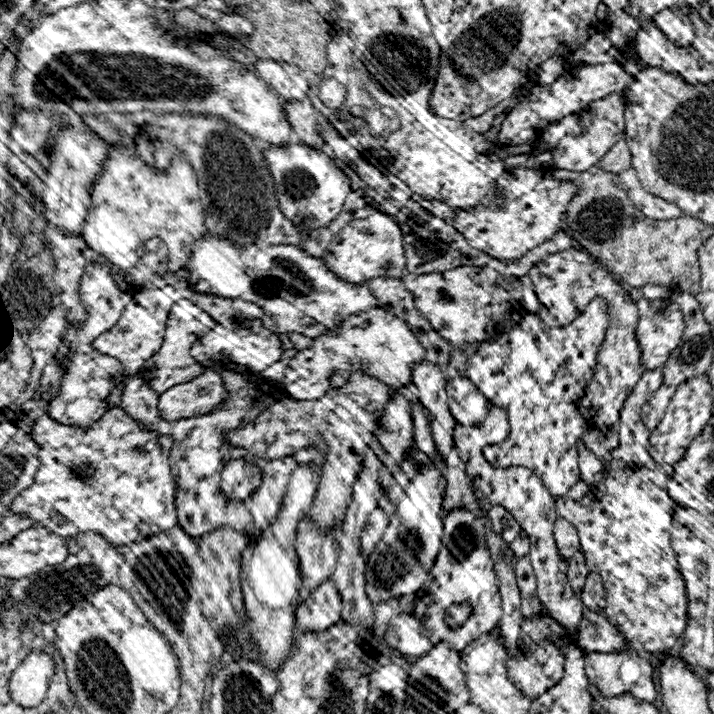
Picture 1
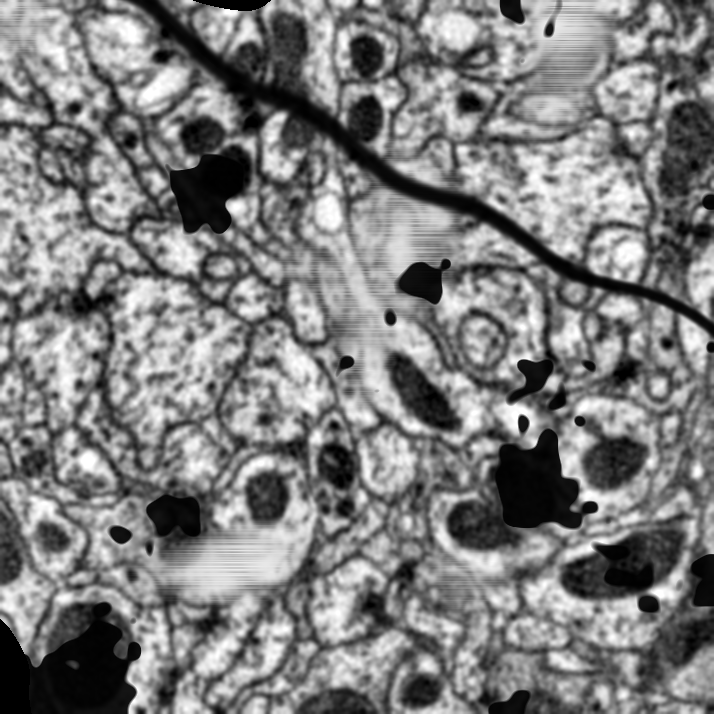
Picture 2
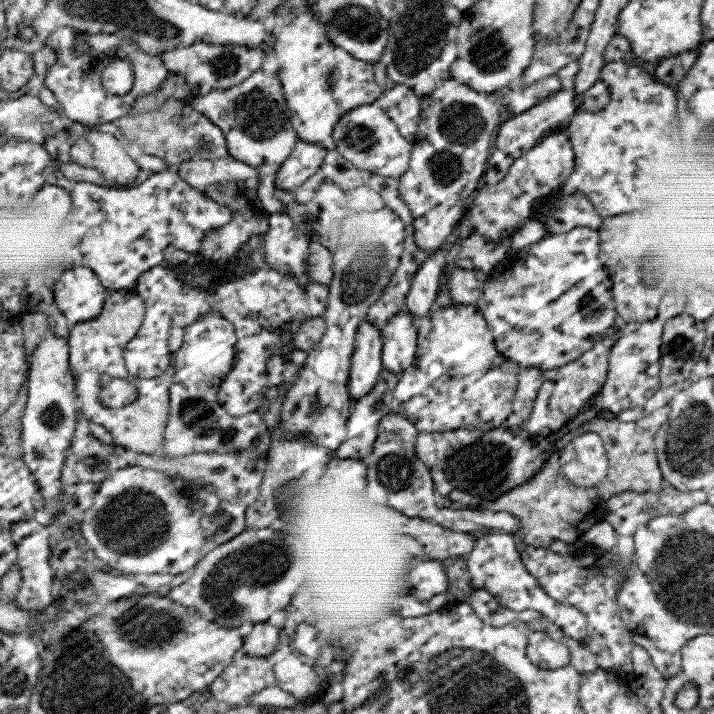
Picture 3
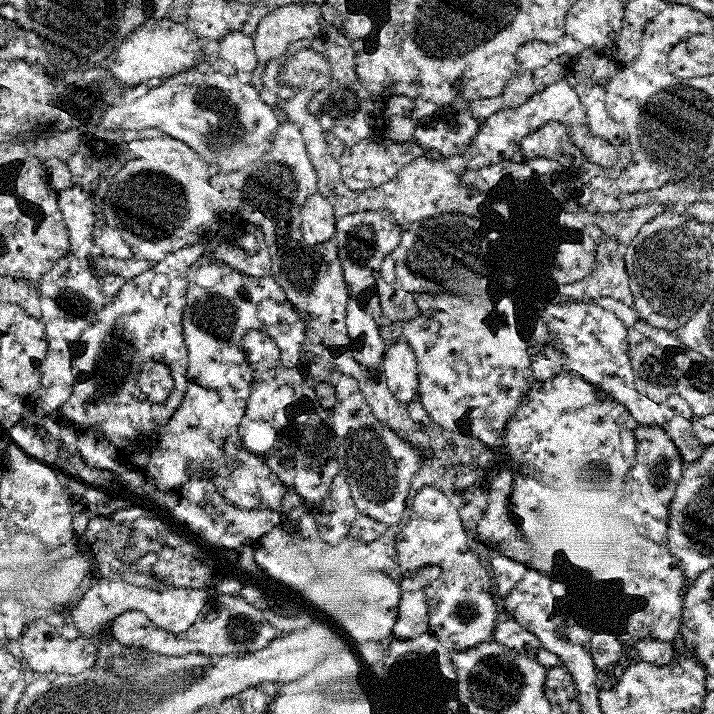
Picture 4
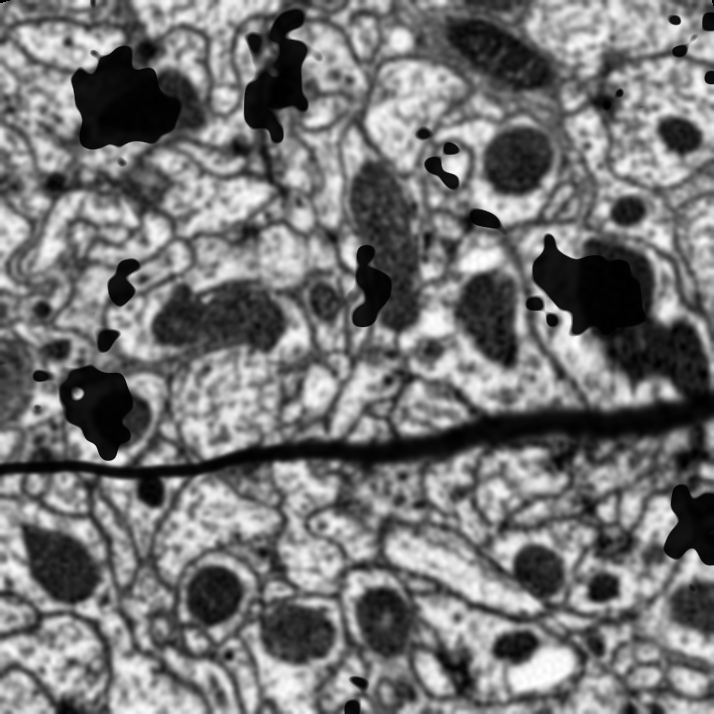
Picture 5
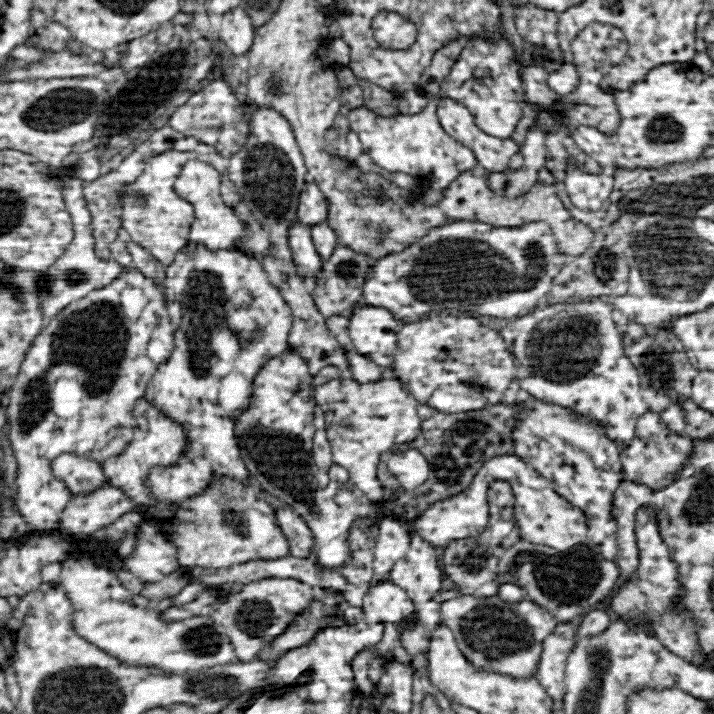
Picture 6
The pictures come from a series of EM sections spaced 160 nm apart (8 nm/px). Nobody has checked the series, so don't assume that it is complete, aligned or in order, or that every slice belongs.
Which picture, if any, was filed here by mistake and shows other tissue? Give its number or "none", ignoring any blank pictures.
none

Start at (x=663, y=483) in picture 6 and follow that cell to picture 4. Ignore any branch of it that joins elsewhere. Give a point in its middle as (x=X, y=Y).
(x=681, y=429)

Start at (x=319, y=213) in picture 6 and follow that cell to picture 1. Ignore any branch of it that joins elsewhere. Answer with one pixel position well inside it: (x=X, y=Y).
(x=367, y=249)

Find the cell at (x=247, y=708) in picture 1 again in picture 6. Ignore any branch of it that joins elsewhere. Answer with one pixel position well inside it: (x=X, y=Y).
(x=189, y=646)

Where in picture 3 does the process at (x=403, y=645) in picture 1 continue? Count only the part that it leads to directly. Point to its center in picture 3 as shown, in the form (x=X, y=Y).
(x=403, y=104)

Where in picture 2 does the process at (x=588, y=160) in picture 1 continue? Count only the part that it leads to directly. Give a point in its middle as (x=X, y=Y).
(x=182, y=638)

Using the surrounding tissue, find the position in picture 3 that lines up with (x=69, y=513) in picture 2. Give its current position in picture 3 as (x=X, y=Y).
(x=672, y=418)

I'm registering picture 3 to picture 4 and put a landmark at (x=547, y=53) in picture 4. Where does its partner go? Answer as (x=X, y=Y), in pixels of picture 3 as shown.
(x=561, y=656)

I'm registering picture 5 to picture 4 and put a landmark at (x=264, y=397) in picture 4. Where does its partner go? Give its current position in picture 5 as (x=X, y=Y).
(x=468, y=403)

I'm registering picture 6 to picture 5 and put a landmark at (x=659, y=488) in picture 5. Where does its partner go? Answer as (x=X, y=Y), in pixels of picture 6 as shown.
(x=95, y=575)

